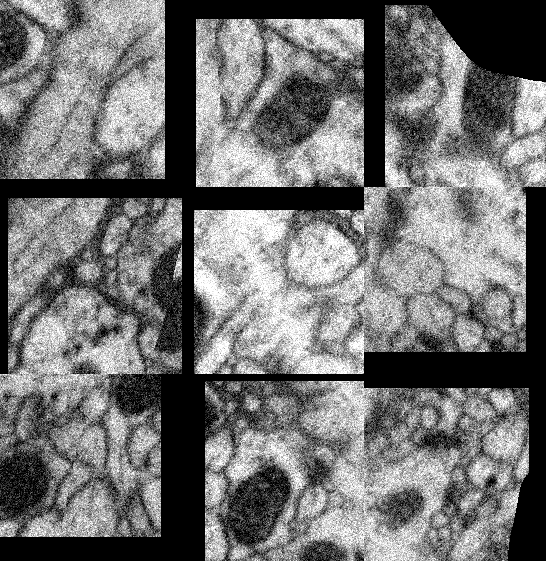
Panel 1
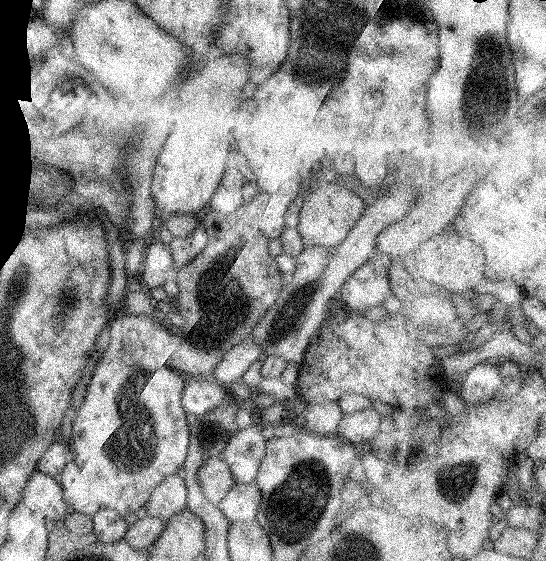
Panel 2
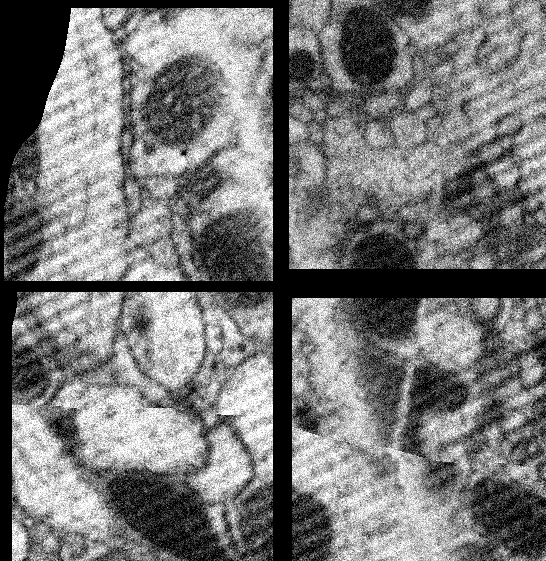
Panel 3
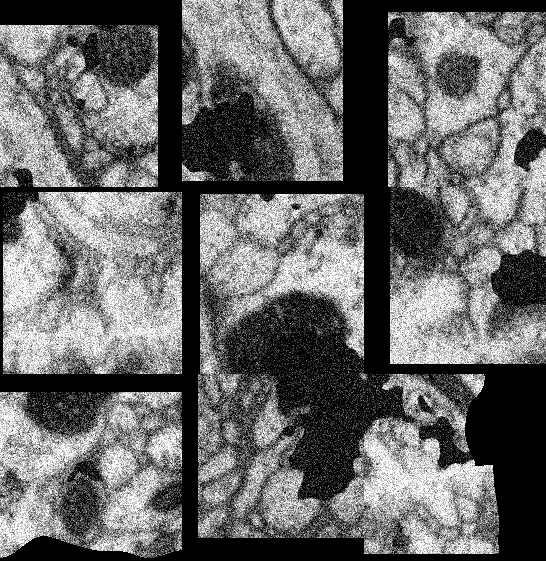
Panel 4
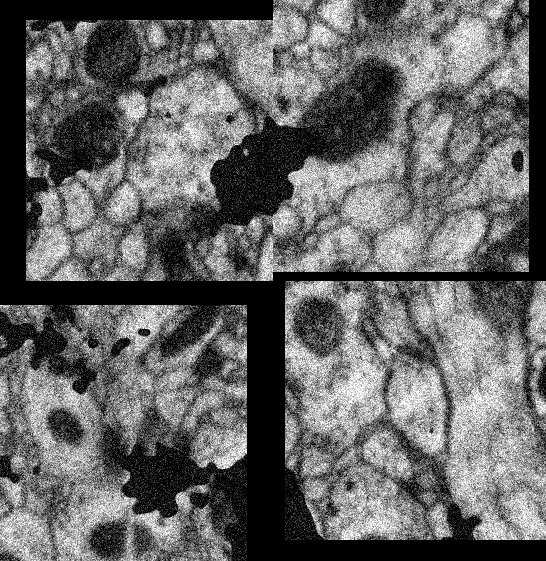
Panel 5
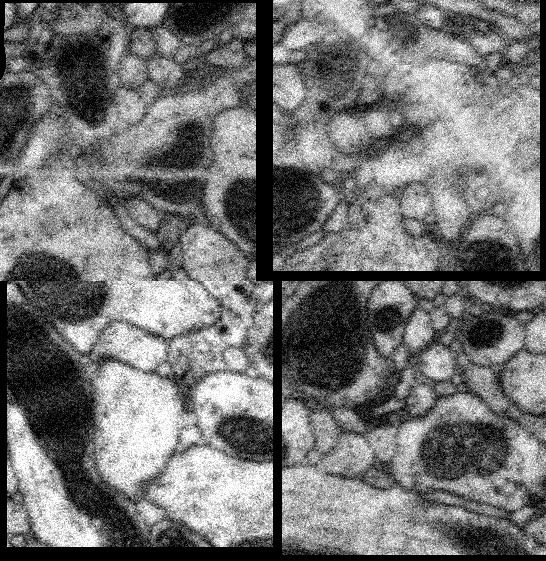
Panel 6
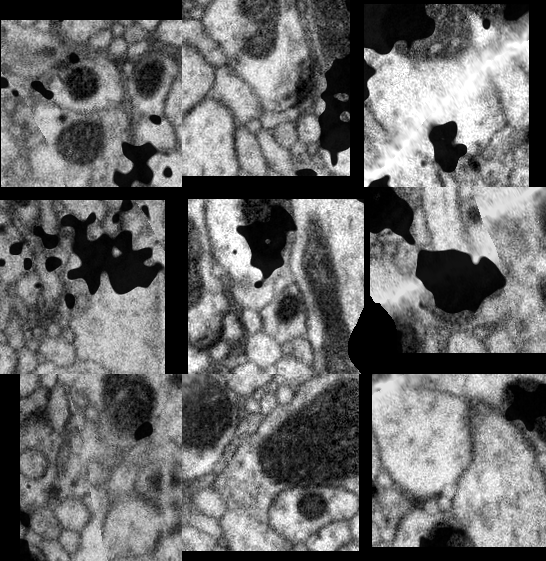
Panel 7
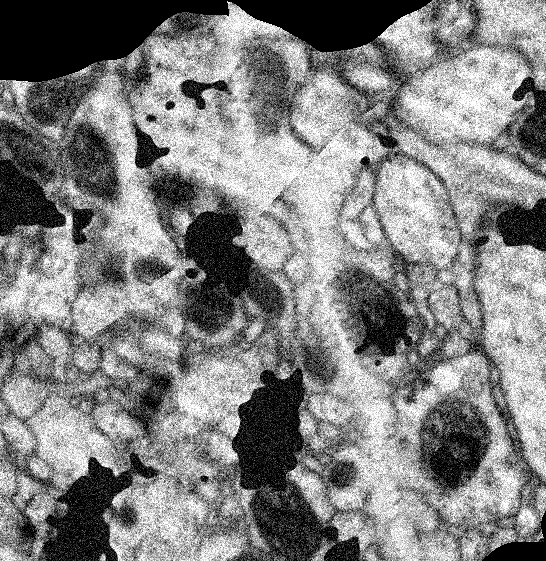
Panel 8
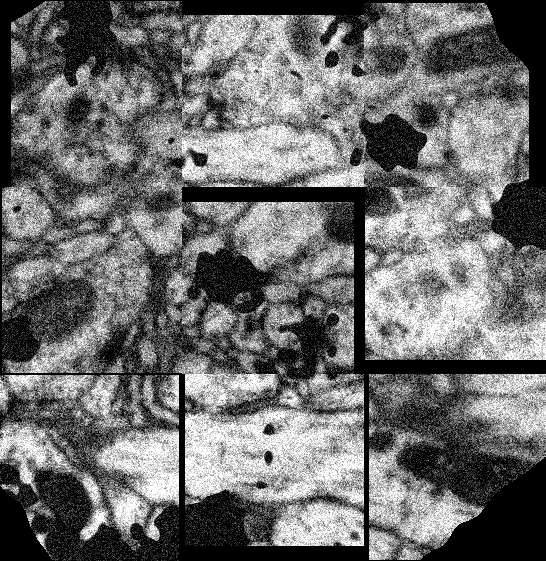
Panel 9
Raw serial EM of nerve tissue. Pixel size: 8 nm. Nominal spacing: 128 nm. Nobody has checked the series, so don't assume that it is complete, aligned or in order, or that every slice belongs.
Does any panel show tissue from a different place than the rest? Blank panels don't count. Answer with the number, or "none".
9

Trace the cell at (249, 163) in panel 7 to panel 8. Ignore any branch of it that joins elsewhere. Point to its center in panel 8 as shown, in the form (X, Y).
(443, 551)

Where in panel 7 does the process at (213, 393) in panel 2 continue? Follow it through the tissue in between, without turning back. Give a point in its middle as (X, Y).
(176, 31)

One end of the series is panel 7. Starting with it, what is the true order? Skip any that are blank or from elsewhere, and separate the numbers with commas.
7, 6, 3, 8, 2, 1, 5, 4

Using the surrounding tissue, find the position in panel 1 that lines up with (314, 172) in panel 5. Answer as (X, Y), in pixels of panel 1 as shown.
(482, 250)

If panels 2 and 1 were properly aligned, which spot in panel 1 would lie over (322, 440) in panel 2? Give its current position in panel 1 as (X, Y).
(289, 437)

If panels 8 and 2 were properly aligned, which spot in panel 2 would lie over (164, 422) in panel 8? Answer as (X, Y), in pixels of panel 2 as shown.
(423, 397)

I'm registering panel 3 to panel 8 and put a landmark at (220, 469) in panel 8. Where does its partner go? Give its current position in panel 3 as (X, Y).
(416, 109)

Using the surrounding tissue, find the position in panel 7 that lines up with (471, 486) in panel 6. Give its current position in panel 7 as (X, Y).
(286, 30)

